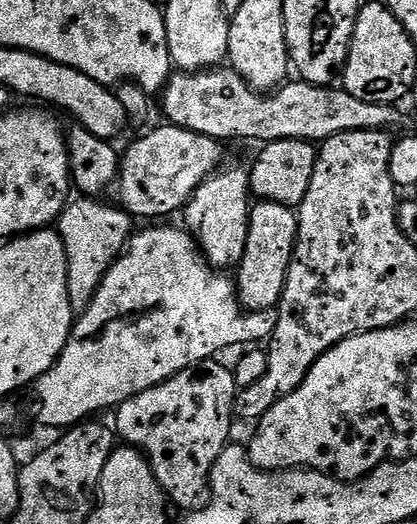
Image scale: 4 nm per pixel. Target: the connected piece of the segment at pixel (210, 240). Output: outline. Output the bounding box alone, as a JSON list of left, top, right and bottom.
[182,164,254,270]

